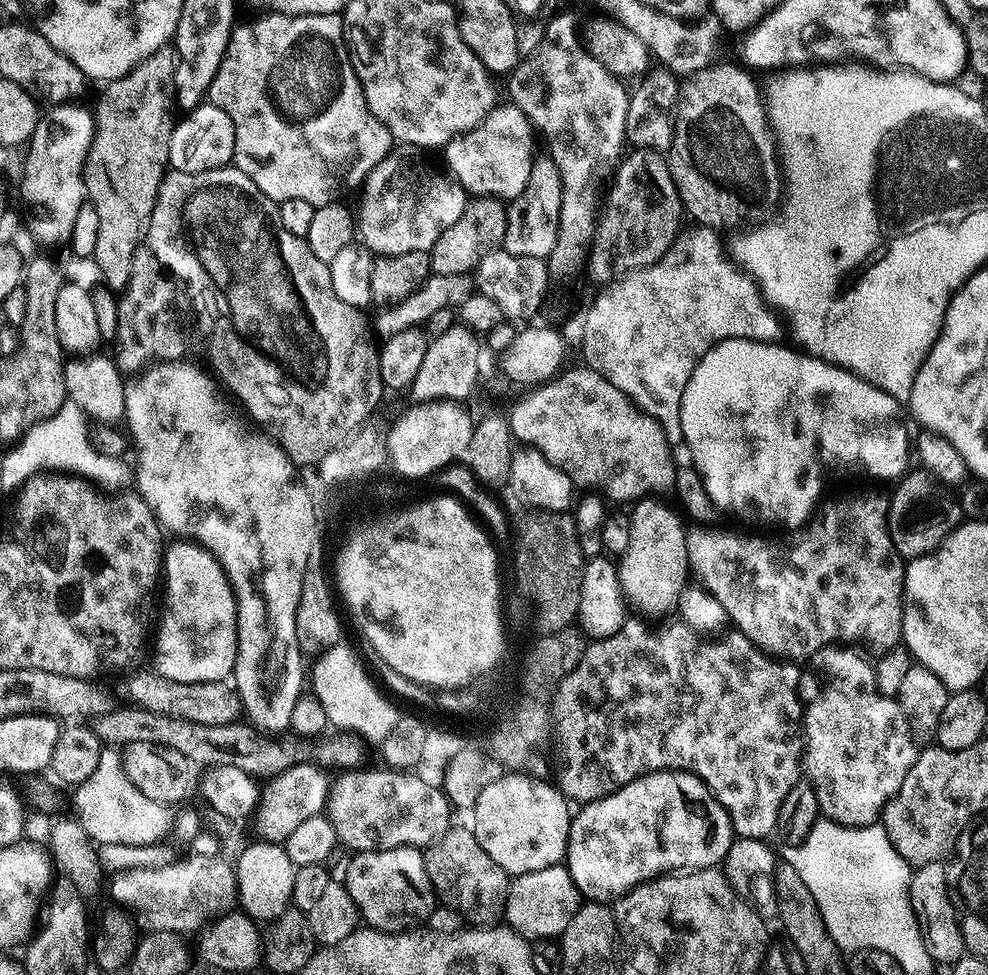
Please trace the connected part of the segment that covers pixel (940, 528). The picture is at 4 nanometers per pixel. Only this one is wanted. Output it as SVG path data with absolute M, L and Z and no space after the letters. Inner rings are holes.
M912 470L895 485L896 493L891 493L888 502L888 529L902 558L913 560L934 551L953 528L961 523L962 513L959 503L947 496L945 489L937 484L927 472Z

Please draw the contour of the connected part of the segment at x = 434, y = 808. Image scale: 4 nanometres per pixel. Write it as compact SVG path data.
M380 766L380 769L368 768L365 772L360 772L361 770L346 770L340 774L338 780L333 779L330 784L330 791L328 793L328 803L326 805L326 815L329 820L332 821L332 825L336 827L336 835L339 841L351 850L356 852L390 852L393 850L423 850L428 847L428 845L433 844L437 838L448 829L448 827L453 823L452 815L454 815L454 809L451 804L448 803L448 797L444 795L443 787L431 784L428 780L423 780L420 776L412 776L416 774L409 774L404 770L389 770L387 767Z

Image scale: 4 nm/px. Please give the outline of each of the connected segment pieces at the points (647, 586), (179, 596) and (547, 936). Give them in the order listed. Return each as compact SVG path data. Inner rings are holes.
M645 498L635 501L633 508L636 509L630 512L628 521L630 546L626 546L623 556L618 560L625 597L635 611L637 608L638 611L645 612L640 613L645 617L658 616L671 608L673 611L679 605L680 595L684 593L690 580L685 521L678 515L675 507L667 508L656 500L659 499Z
M180 538L177 544L169 543L164 553L162 565L162 604L164 600L164 613L159 613L158 627L154 632L154 648L156 644L156 664L154 670L160 675L170 678L174 682L214 682L215 680L227 681L233 675L236 667L236 643L239 641L239 626L236 624L236 595L232 592L232 583L224 575L224 569L207 548L197 546L187 539Z
M558 863L546 866L546 870L517 876L509 883L504 920L507 927L513 928L529 942L551 940L564 933L581 903L582 897L574 878L563 863Z

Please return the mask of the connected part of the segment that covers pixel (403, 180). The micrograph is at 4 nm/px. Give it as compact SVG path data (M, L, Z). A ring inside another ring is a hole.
M410 146L393 149L370 172L362 185L358 232L363 245L377 257L430 252L434 243L465 212L468 195L446 175L422 163Z

